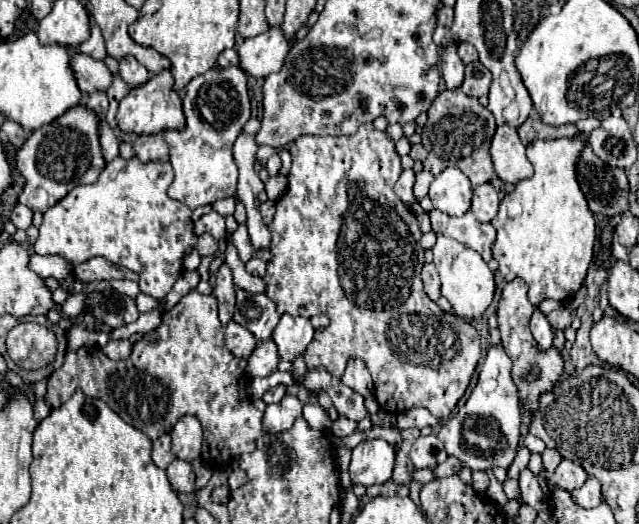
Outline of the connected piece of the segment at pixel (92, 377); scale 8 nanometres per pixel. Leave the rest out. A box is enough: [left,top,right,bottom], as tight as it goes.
[46,290,264,466]

